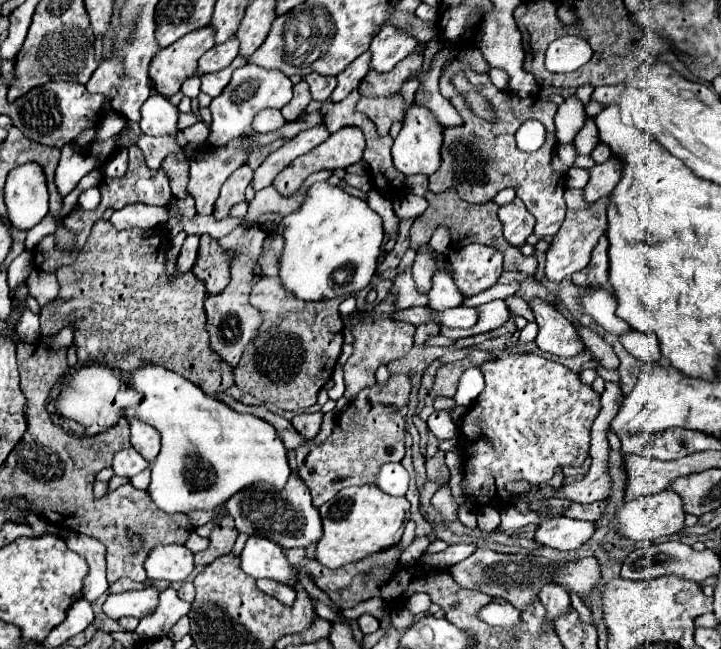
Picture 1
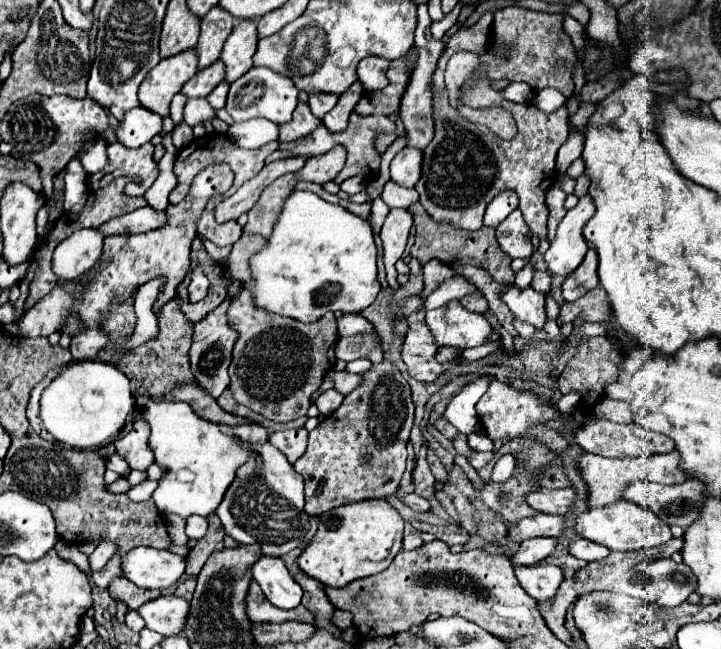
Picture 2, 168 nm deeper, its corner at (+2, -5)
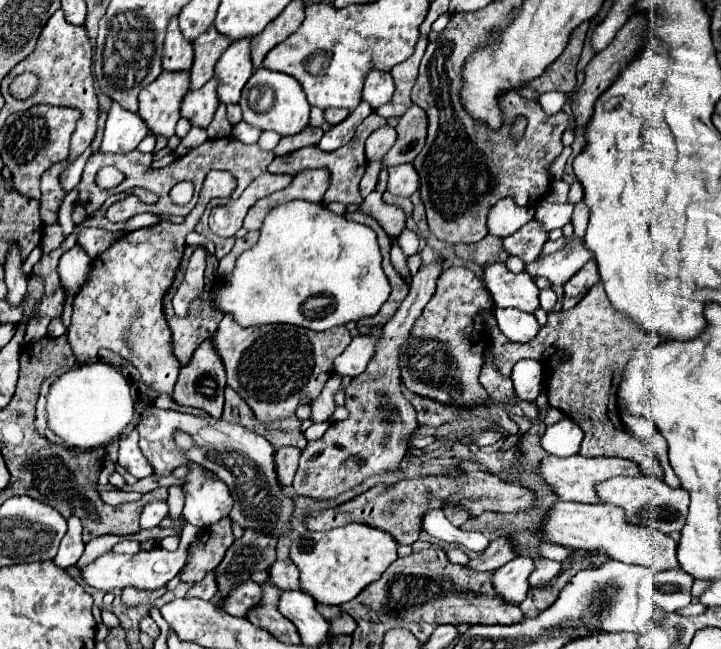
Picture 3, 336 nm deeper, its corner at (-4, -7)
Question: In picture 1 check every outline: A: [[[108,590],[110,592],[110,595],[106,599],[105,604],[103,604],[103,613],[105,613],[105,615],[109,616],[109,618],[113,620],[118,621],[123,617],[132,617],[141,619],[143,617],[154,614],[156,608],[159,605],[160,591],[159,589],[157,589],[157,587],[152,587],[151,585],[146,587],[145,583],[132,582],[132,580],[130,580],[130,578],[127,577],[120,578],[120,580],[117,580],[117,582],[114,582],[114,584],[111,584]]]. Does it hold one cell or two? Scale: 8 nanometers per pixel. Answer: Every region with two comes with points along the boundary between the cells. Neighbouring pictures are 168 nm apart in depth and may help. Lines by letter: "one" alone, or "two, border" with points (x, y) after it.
A: two, border (145, 587), (127, 591), (110, 594)

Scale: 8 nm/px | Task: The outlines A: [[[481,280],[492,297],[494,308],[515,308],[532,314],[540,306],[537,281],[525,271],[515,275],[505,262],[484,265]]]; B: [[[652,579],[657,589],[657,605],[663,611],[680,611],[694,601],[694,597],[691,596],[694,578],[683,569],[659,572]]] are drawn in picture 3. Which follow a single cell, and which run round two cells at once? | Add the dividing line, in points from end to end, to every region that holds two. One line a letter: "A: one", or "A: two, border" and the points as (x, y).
A: one
B: one

